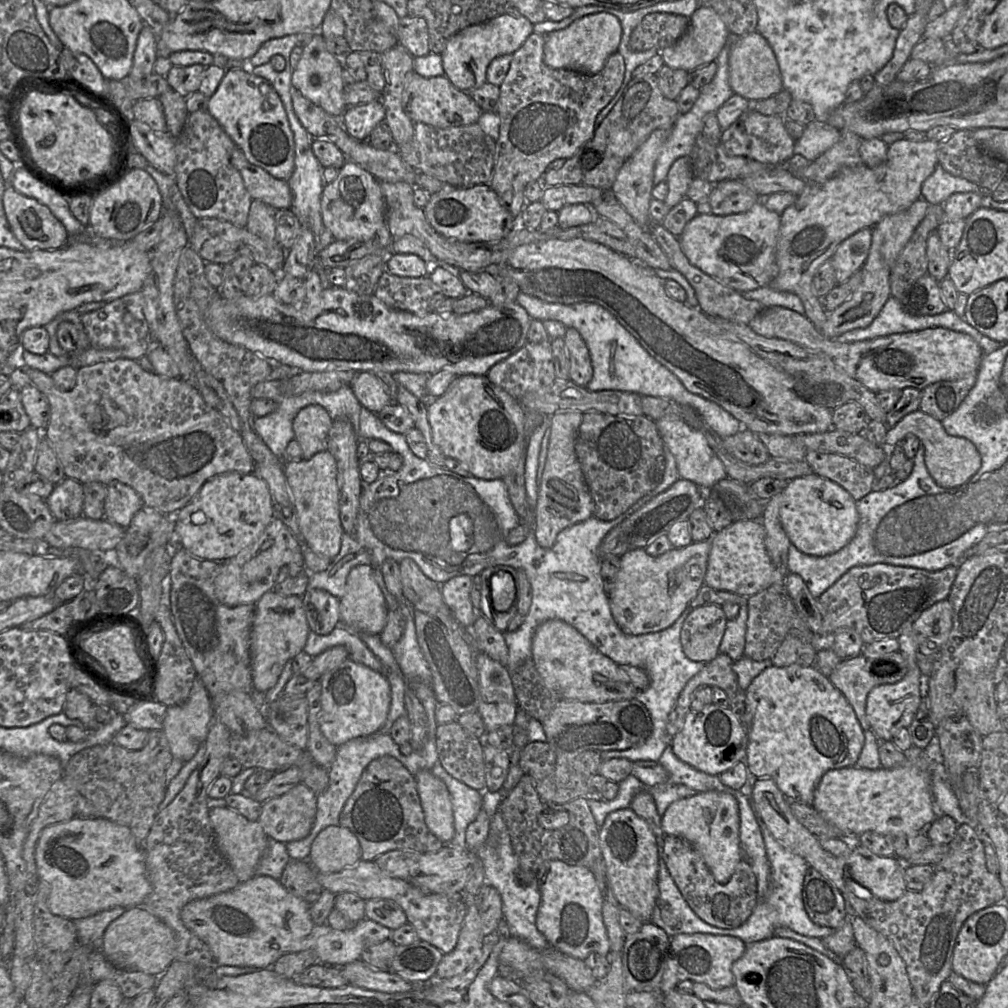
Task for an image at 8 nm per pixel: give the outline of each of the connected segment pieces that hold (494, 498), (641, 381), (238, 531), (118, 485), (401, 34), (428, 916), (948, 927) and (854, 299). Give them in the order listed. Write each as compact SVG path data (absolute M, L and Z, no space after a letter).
M344 386L335 392L308 391L300 395L282 396L275 401L278 402L277 409L265 416L255 417L253 425L263 442L282 461L288 443L295 438L293 419L300 409L309 404L322 406L333 420L338 418L348 419L358 434L359 440L376 438L387 442L392 447L392 450L398 453L403 460L403 464L398 471L382 470L376 481L362 487L354 532L343 533L339 553L326 570L309 574L308 588L325 590L340 599L345 592L347 577L355 566L369 565L372 568L378 568L389 558L398 563L405 558L412 559L428 578L438 584L443 584L459 575L473 577L492 566L508 565L515 569L523 569L531 584L532 602L521 626L516 631L510 632L506 630L504 632L505 642L509 651L507 662L509 672L532 658L532 640L535 630L540 624L552 619L559 619L570 624L594 645L598 651L609 657L617 665L639 667L647 673L650 680L649 687L643 691L638 691L636 699L643 703L650 713L653 726L651 736L643 745L638 747L622 751L599 752L602 759L625 758L632 762L657 761L669 774L667 784L685 785L696 792L718 789L720 792L729 794L730 788L723 785L717 776L701 772L678 759L672 751L671 738L666 732L669 714L676 704L680 693L687 682L701 671L706 664L688 659L682 649L681 629L692 608L687 607L686 611L667 629L642 635L625 634L613 618L609 597L604 590L601 577L599 546L610 530L629 517L628 514L625 515L624 512L610 521L591 516L585 521L569 526L559 532L551 548L543 548L538 544L532 524L529 524L531 529L527 538L523 542L511 546L507 543L507 536L513 528L520 524L521 520L510 501L507 486L502 479L483 480L472 475L462 476L445 467L433 465L427 458L419 458L410 449L404 434L388 429L377 414L362 407L350 386Z
M519 292L517 303L532 319L556 320L566 328L575 328L585 341L593 367L593 377L586 388L591 391L618 390L635 392L641 396L673 399L696 409L709 428L720 438L726 438L743 429L742 423L718 404L691 393L682 382L664 365L652 357L605 308L590 302L560 304L543 301Z
M227 471L208 479L195 496L174 514L175 542L195 557L226 561L255 542L275 517L267 483L254 472Z
M112 481L106 486L104 518L123 528L127 528L130 526L135 513L144 505L144 502L132 487L124 483Z
M407 15L400 18L397 38L399 45L414 57L430 53L427 22L422 17Z
M361 860L356 865L335 873L316 871L316 876L323 889L335 895L352 892L365 901L371 899L394 901L405 912L408 923L415 928L420 940L432 944L443 954L447 954L454 949L466 914L464 893L425 893L402 879L387 875L375 861Z
M967 823L960 824L953 840L948 844L945 857L936 865L932 879L920 891L907 890L895 901L883 901L872 895L864 887L842 893L849 910L860 917L866 924L888 938L903 959L911 982L914 996L928 1007L933 995L952 972L952 955L960 929L966 919L973 913L993 904L1002 903L1005 891L999 876L988 871L984 846L979 838L977 828Z
M921 197L908 209L882 218L882 220L872 228L870 251L861 268L862 281L848 300L827 315L827 320L820 331L825 337L836 339L847 331L866 328L877 317L891 296L891 269L909 242L914 231L926 216L928 207L929 203Z

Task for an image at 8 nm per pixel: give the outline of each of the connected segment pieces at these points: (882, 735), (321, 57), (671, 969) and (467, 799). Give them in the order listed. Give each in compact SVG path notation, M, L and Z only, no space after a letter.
M905 629L897 638L899 651L907 661L908 669L905 676L893 684L882 684L870 690L866 699L866 719L870 730L880 741L891 741L894 735L902 728L908 728L921 703L920 690L921 671L917 665L918 651L913 636L913 629Z
M320 31L314 32L312 40L303 48L302 57L292 73L292 86L327 113L340 118L347 109L342 80L344 64L339 57L327 50L325 41Z
M705 933L678 934L671 937L666 968L661 980L663 994L668 994L684 980L700 982L719 990L735 985L732 965L745 952L746 944L739 938L728 935Z
M440 761L435 763L431 771L445 783L451 798L455 834L446 845L456 849L467 849L466 831L483 809L483 792L455 779L443 768Z

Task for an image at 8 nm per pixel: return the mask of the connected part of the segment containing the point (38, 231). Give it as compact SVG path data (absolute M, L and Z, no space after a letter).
M7 185L2 198L3 209L9 227L27 251L55 250L68 244L68 233L63 224L52 214L48 207L34 198L18 193Z

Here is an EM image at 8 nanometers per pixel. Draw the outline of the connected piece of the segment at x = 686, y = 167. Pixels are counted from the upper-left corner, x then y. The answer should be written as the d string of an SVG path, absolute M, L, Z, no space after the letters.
M690 156L679 157L674 161L665 179L668 193L663 202L668 209L673 208L685 197L694 178Z

